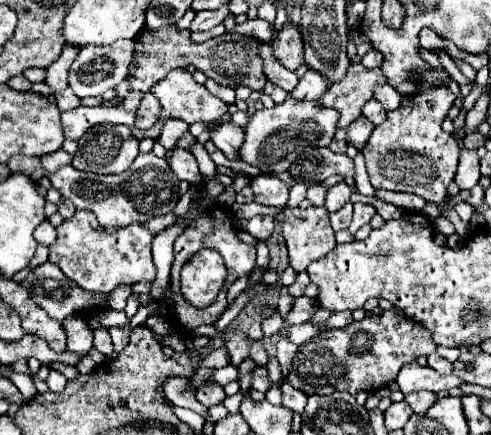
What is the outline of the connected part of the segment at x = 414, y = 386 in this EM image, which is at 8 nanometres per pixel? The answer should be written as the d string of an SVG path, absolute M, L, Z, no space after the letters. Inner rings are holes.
M410 363L410 365L402 367L402 371L398 373L396 383L398 383L398 387L404 395L408 395L412 391L420 391L420 389L438 393L438 391L448 391L452 387L464 385L462 379L458 379L456 375L446 375L444 377L430 367L420 367L418 363Z

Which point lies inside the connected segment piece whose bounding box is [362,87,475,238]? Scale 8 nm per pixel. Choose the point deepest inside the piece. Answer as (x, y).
(409, 152)

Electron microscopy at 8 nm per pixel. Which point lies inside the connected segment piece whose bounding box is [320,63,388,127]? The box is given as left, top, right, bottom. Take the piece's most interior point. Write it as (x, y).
(357, 87)

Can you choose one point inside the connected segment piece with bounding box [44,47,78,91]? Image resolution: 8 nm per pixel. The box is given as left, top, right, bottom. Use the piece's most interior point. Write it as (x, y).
(56, 75)

